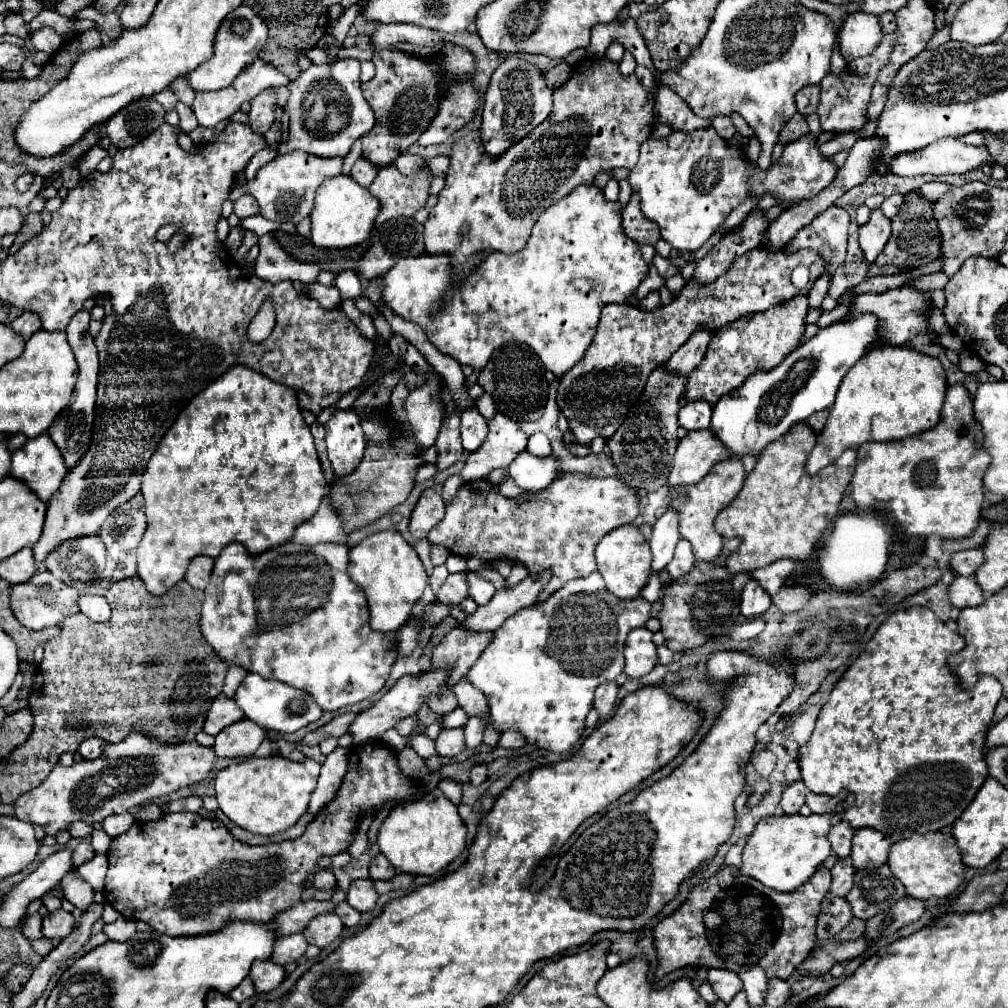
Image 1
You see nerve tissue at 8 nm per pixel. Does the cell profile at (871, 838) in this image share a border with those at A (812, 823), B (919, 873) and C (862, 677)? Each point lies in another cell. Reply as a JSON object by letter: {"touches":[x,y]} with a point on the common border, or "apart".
{"A":"apart","B":{"touches":[888,852]},"C":{"touches":[877,830]}}

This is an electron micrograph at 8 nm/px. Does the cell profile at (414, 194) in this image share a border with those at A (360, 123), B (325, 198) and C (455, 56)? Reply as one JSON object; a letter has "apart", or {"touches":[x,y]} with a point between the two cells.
{"A":"apart","B":{"touches":[379,202]},"C":{"touches":[386,164]}}

